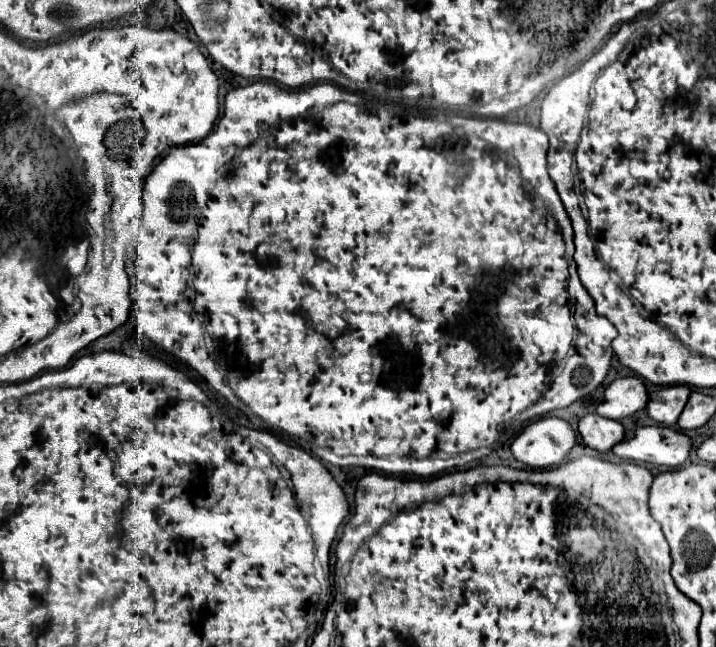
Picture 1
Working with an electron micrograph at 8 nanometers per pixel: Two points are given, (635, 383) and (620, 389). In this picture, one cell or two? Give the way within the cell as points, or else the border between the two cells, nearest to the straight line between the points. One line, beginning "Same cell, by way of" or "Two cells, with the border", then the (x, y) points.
Same cell, by way of (622, 387)

